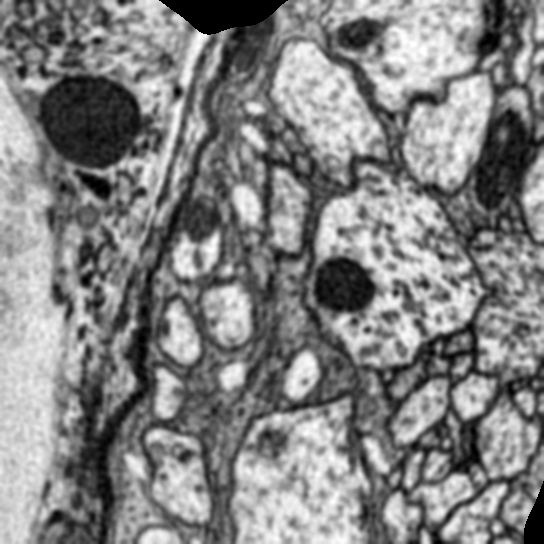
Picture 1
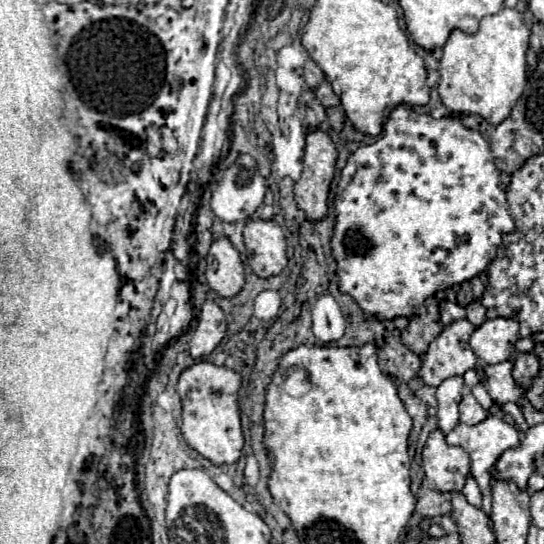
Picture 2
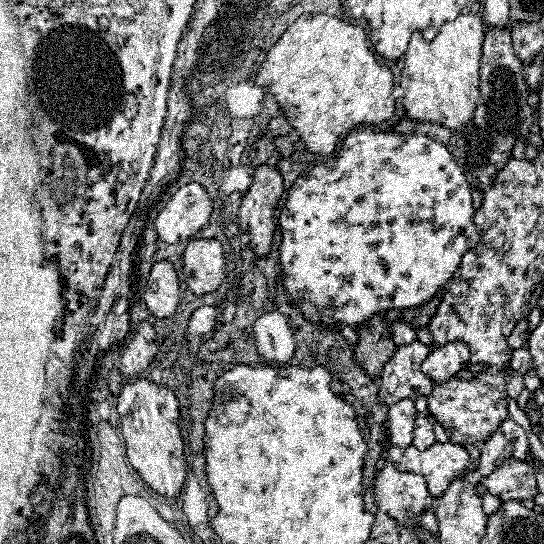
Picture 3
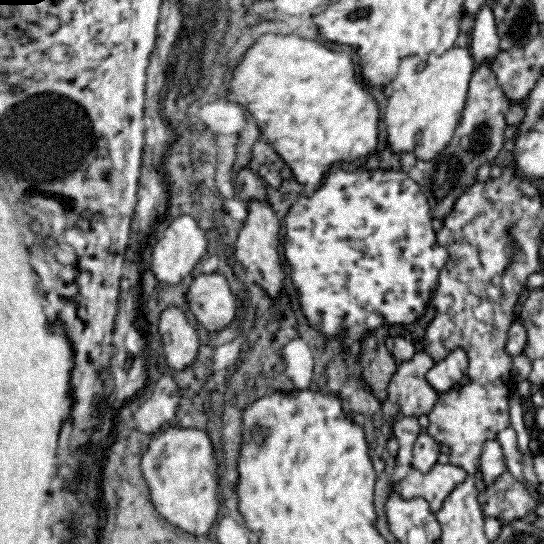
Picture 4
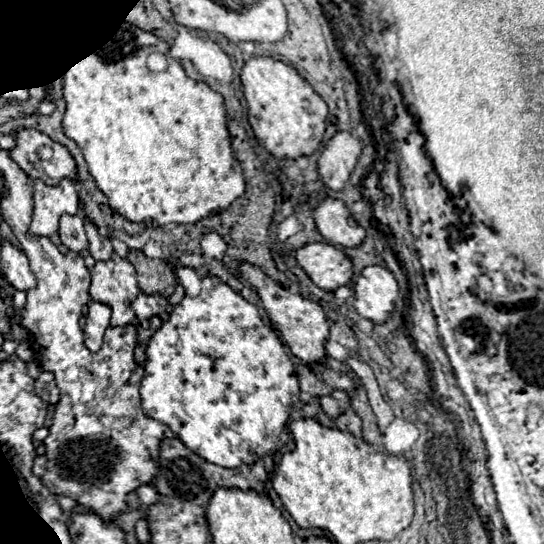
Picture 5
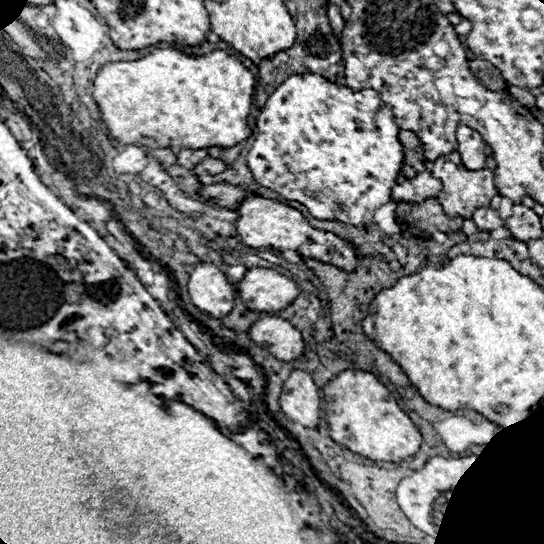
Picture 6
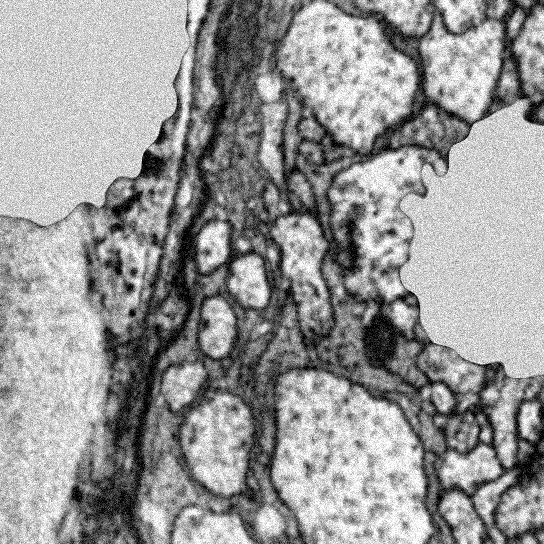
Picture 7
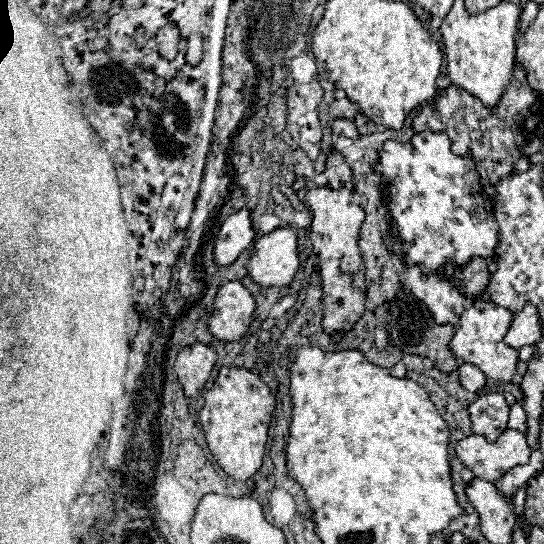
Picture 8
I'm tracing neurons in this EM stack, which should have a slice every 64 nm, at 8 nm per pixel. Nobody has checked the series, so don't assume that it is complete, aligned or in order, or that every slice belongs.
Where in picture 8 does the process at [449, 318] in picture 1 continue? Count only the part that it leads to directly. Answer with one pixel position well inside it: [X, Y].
[435, 199]

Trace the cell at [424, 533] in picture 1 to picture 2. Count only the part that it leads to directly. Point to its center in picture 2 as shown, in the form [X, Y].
[472, 491]

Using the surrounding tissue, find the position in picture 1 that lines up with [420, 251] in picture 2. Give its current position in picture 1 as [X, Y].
[406, 299]

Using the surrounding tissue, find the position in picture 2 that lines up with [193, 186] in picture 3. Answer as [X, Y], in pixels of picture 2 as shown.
[245, 162]

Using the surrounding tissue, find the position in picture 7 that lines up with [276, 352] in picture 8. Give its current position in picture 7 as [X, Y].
[260, 375]

